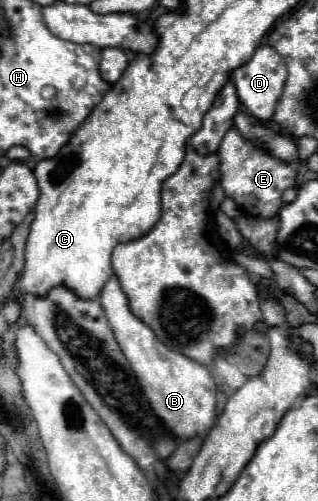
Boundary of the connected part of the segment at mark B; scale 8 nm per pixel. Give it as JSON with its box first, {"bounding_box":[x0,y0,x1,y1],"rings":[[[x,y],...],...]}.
{"bounding_box":[99,276,217,440],"rings":[[[111,276],[111,280],[101,290],[99,302],[155,416],[159,416],[159,420],[163,420],[163,424],[167,424],[167,428],[171,428],[171,432],[175,432],[179,440],[189,440],[191,436],[207,436],[217,418],[217,388],[209,368],[165,346],[149,326],[145,326],[137,316],[133,316],[127,304],[127,296],[123,294],[115,276]]]}

